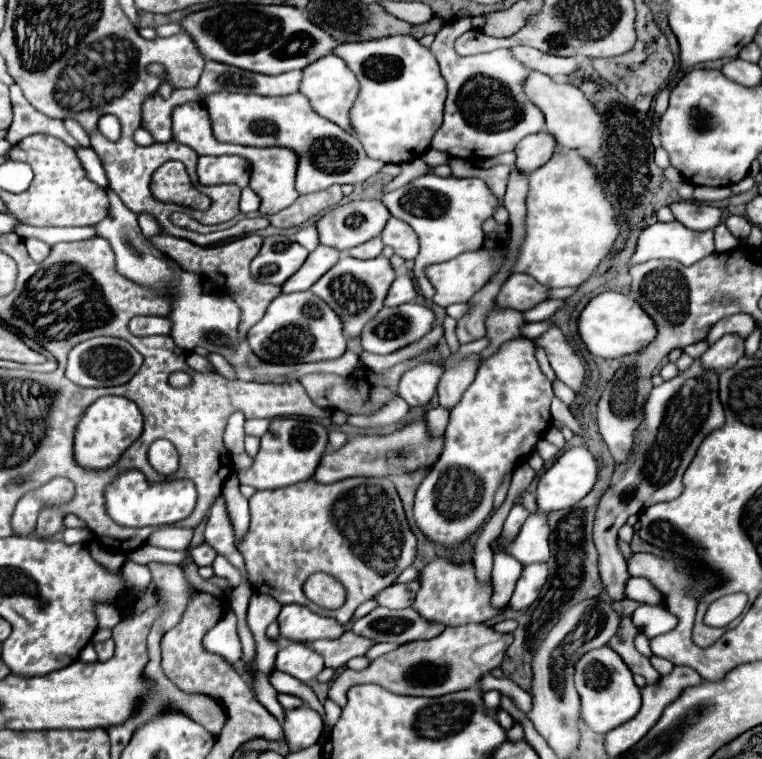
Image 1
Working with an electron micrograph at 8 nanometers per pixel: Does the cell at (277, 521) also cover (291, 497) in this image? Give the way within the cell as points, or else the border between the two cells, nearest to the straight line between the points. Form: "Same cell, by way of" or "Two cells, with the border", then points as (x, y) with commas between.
Same cell, by way of (283, 509)

